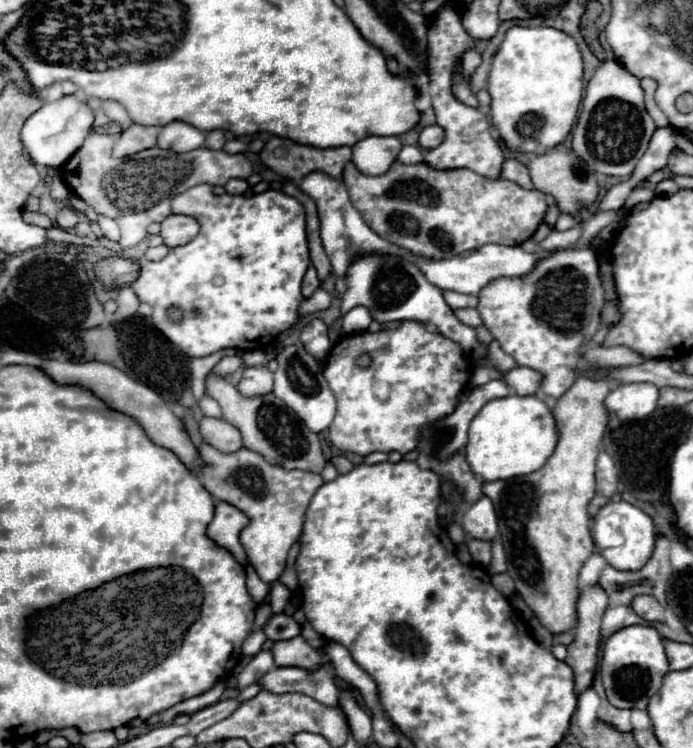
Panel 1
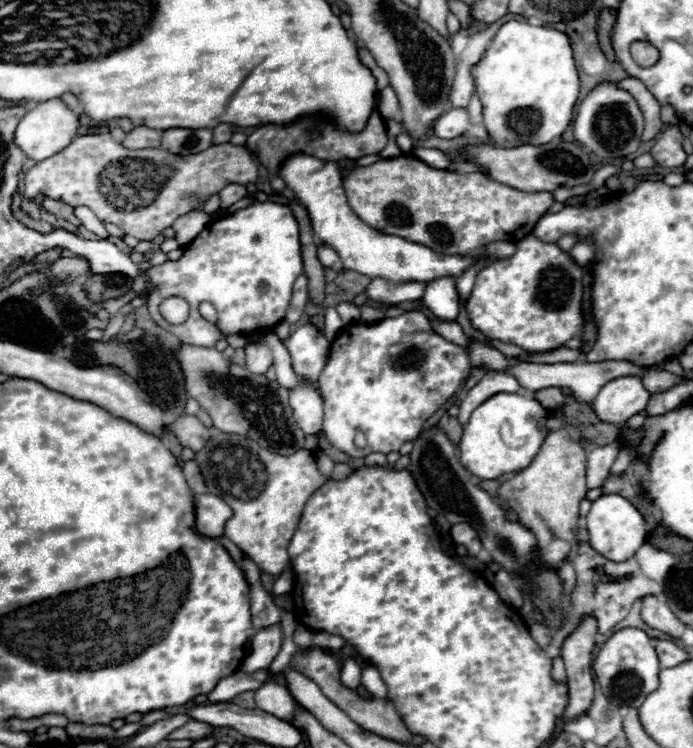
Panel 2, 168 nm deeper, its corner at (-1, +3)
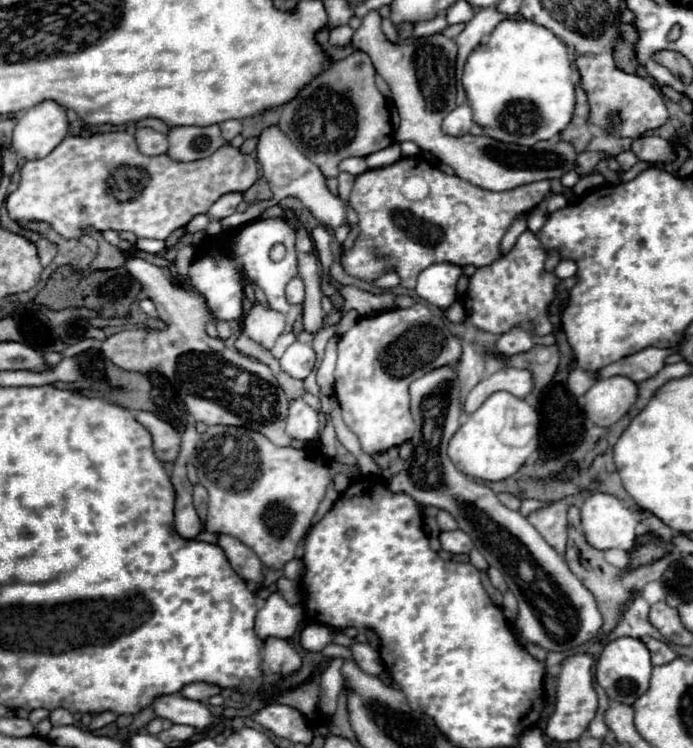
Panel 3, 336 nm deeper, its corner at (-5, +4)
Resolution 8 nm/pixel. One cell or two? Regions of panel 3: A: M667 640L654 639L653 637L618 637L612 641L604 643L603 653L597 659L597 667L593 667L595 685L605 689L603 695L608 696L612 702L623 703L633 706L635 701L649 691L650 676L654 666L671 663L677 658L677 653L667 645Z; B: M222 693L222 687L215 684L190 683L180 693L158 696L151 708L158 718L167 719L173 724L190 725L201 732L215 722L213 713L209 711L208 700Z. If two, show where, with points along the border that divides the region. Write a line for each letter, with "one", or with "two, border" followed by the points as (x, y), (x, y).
A: two, border (642, 639), (642, 642), (648, 648), (650, 661), (653, 666)
B: two, border (180, 691), (187, 698), (201, 700), (206, 703)

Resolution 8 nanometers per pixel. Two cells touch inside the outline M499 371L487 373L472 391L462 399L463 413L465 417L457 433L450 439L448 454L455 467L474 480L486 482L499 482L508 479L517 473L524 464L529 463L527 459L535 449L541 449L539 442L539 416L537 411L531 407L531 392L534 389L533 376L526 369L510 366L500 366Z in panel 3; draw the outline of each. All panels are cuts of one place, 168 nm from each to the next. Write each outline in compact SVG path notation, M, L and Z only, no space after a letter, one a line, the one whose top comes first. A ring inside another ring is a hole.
M500 366L499 371L487 373L472 391L462 399L463 413L468 415L474 413L484 401L497 391L507 391L519 399L529 399L534 389L533 376L526 369L510 366Z
M497 391L487 398L474 413L465 415L461 427L450 439L448 454L455 467L474 480L486 482L499 482L508 479L517 473L524 464L529 463L527 459L535 449L541 449L539 442L539 416L537 411L531 407L529 399L515 397L507 391Z

